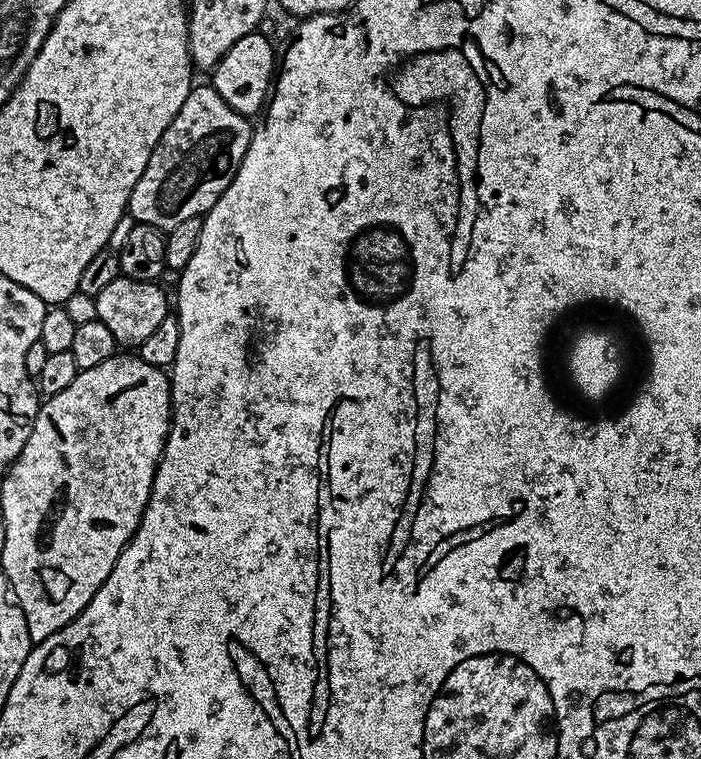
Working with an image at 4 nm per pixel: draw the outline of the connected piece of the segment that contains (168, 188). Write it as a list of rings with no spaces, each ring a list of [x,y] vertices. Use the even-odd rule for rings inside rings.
[[[211,86],[193,87],[192,93],[182,102],[182,110],[166,126],[162,138],[158,138],[158,146],[150,154],[150,162],[146,162],[146,170],[142,170],[142,178],[134,186],[128,199],[127,213],[135,223],[149,224],[161,230],[178,226],[178,222],[186,222],[186,218],[203,217],[214,202],[228,189],[246,150],[252,141],[253,125],[249,117],[238,114],[217,94]]]

